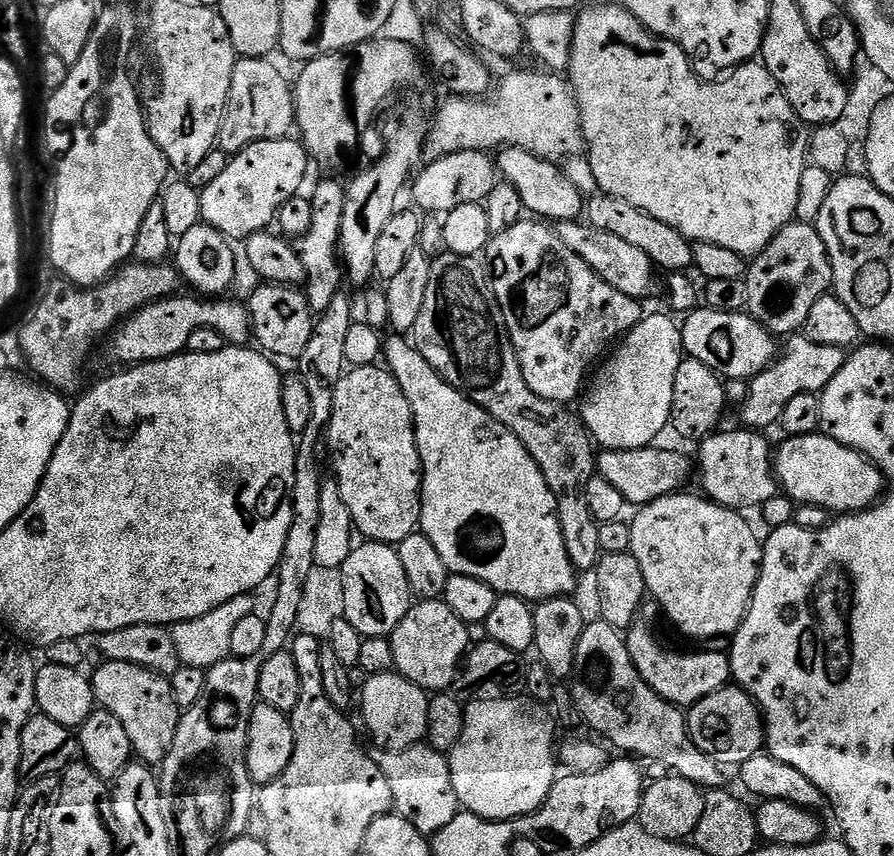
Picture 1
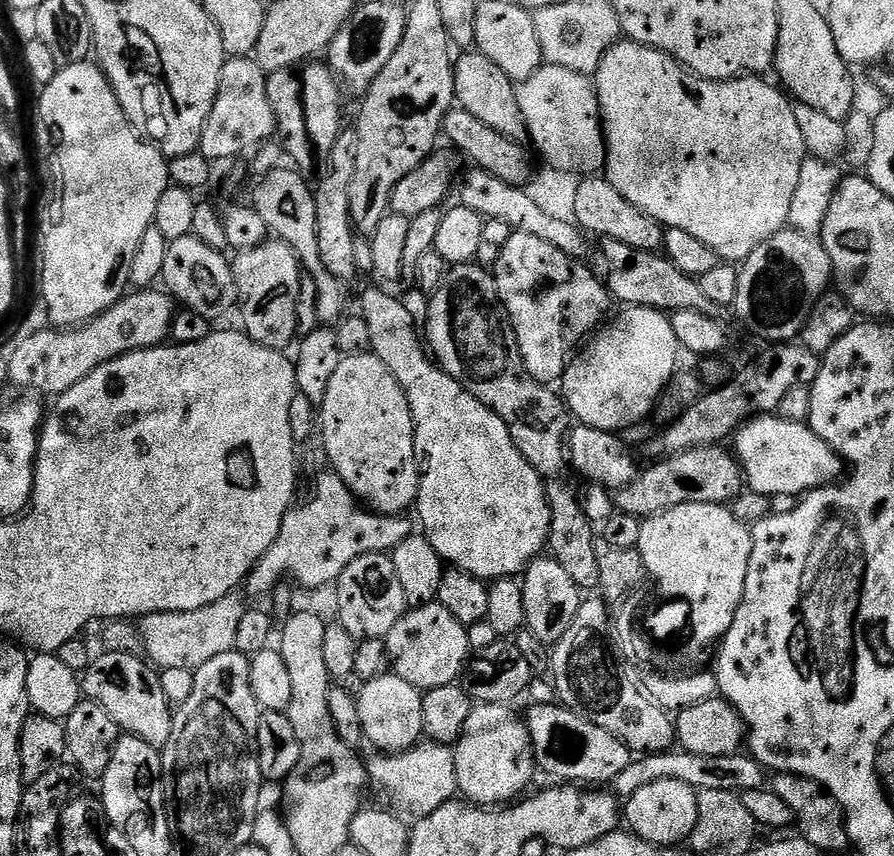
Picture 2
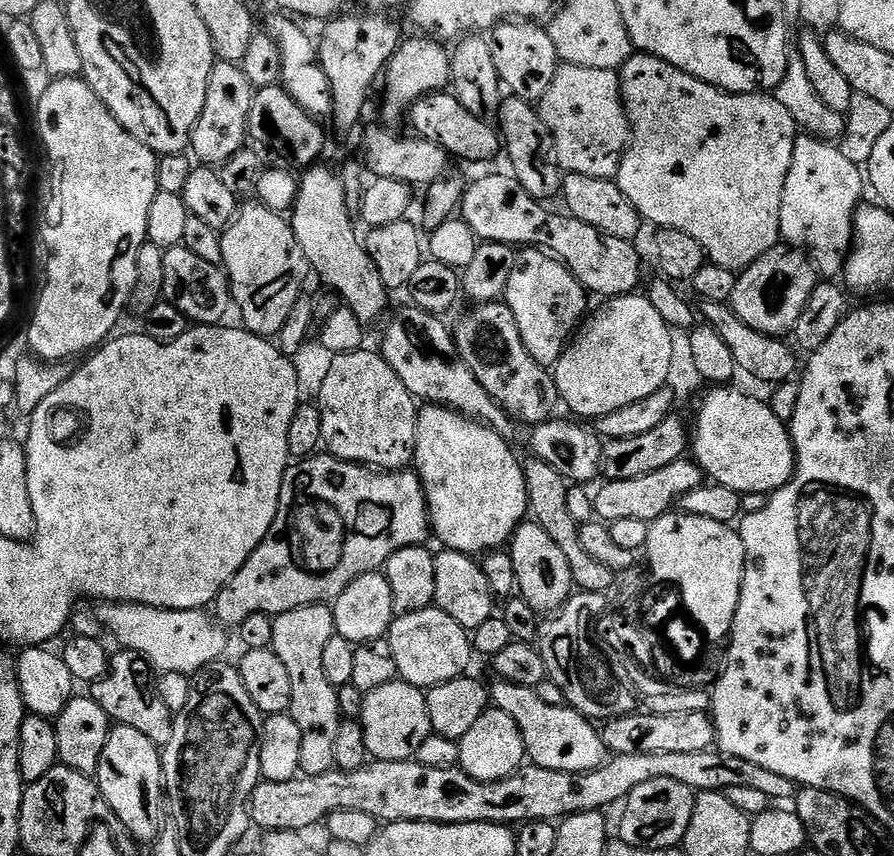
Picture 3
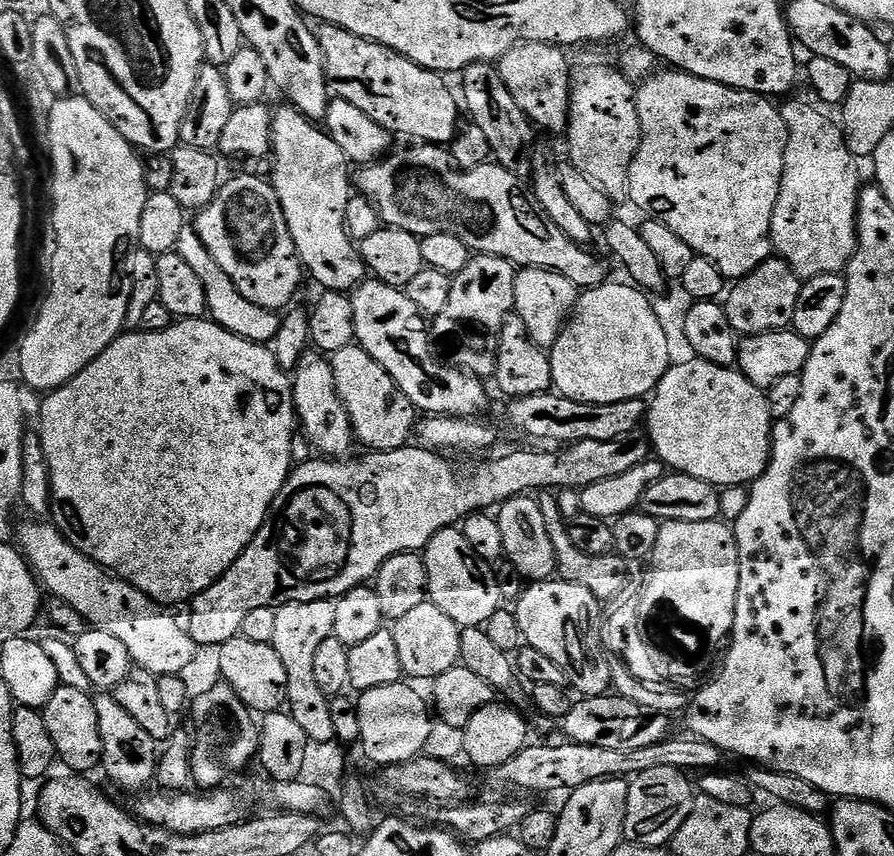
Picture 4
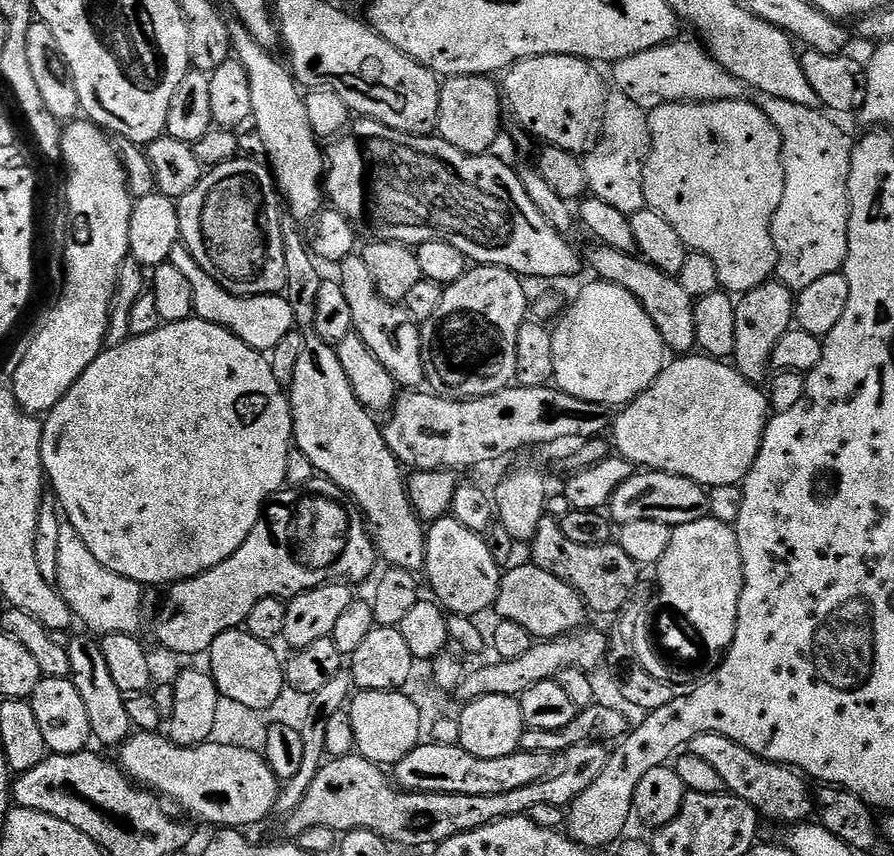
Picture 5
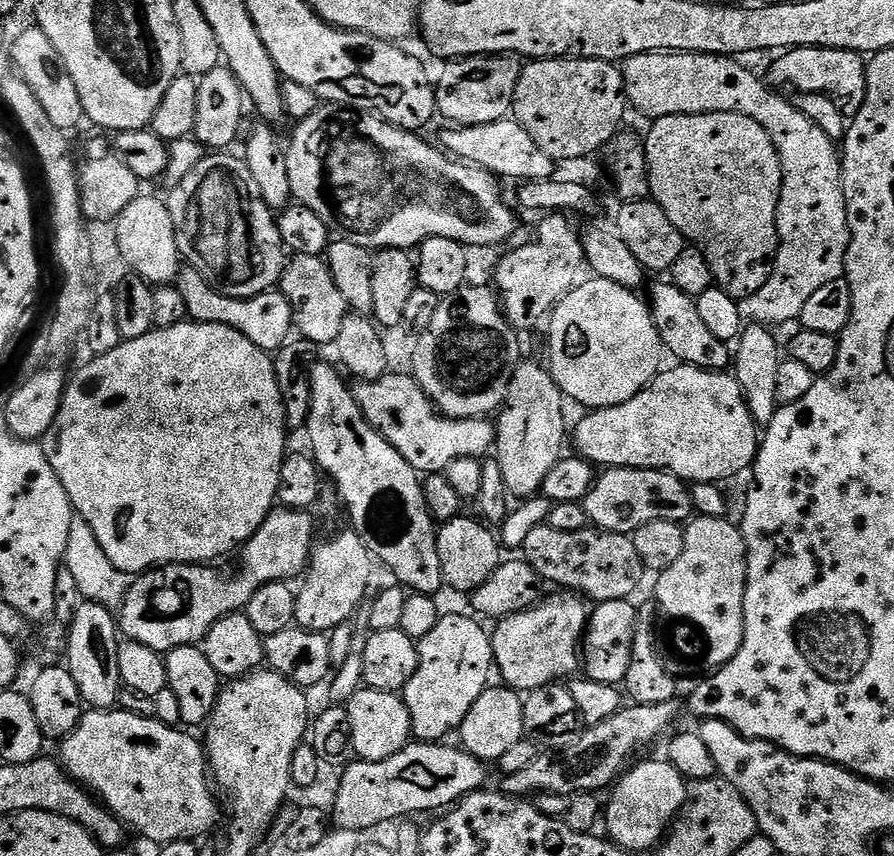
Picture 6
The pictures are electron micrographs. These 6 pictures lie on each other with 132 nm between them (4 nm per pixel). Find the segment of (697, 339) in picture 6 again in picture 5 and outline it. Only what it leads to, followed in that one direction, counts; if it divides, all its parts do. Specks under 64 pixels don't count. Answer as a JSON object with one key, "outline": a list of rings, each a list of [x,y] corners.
{"outline":[[[596,242],[593,248],[586,252],[586,264],[597,272],[599,279],[606,284],[622,286],[630,294],[634,294],[636,301],[650,314],[650,322],[658,330],[665,349],[672,354],[688,354],[696,348],[696,335],[694,334],[694,310],[696,305],[690,294],[682,290],[679,279],[667,276],[653,264],[639,255],[630,252],[619,252],[610,246]]]}

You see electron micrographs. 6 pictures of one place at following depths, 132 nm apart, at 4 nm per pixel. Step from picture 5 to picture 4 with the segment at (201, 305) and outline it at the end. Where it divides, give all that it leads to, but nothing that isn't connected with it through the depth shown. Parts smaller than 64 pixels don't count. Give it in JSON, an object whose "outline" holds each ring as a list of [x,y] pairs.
{"outline":[[[186,226],[182,230],[174,251],[182,258],[186,258],[186,262],[193,267],[194,274],[198,274],[198,278],[202,278],[202,290],[206,290],[208,299],[207,315],[212,323],[230,330],[230,334],[234,334],[238,338],[246,338],[255,344],[267,345],[275,338],[278,334],[281,317],[275,312],[254,306],[254,302],[241,300],[234,282],[230,282],[230,274],[226,274],[226,270],[222,270],[222,266],[218,266],[218,262],[214,262],[214,254],[210,254],[210,250],[206,250],[206,242],[202,242],[195,227]]]}

